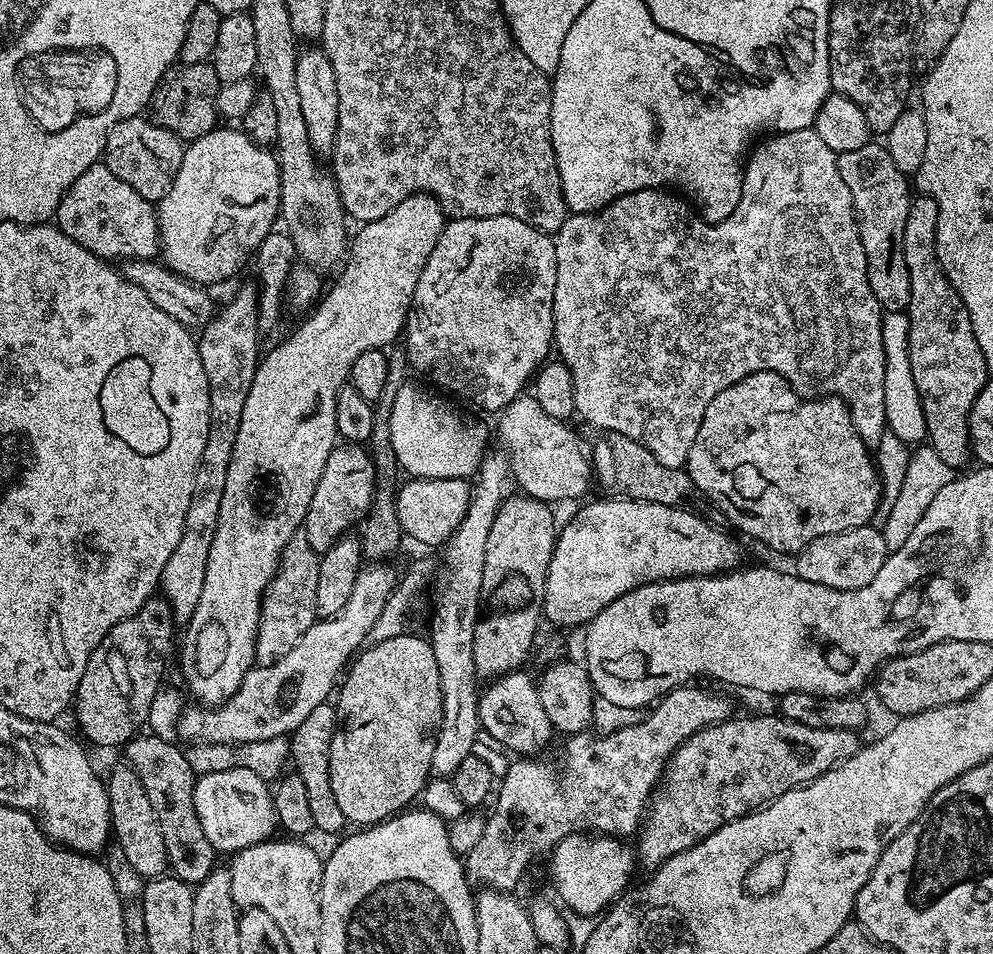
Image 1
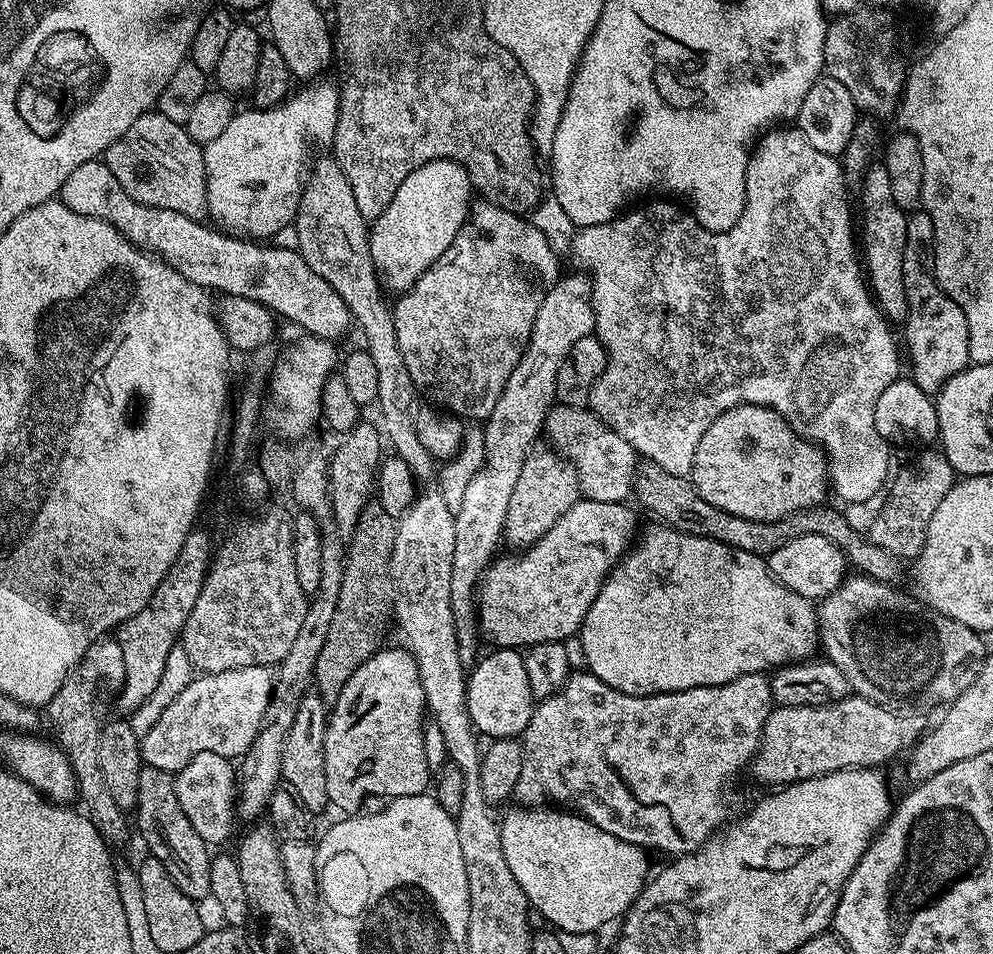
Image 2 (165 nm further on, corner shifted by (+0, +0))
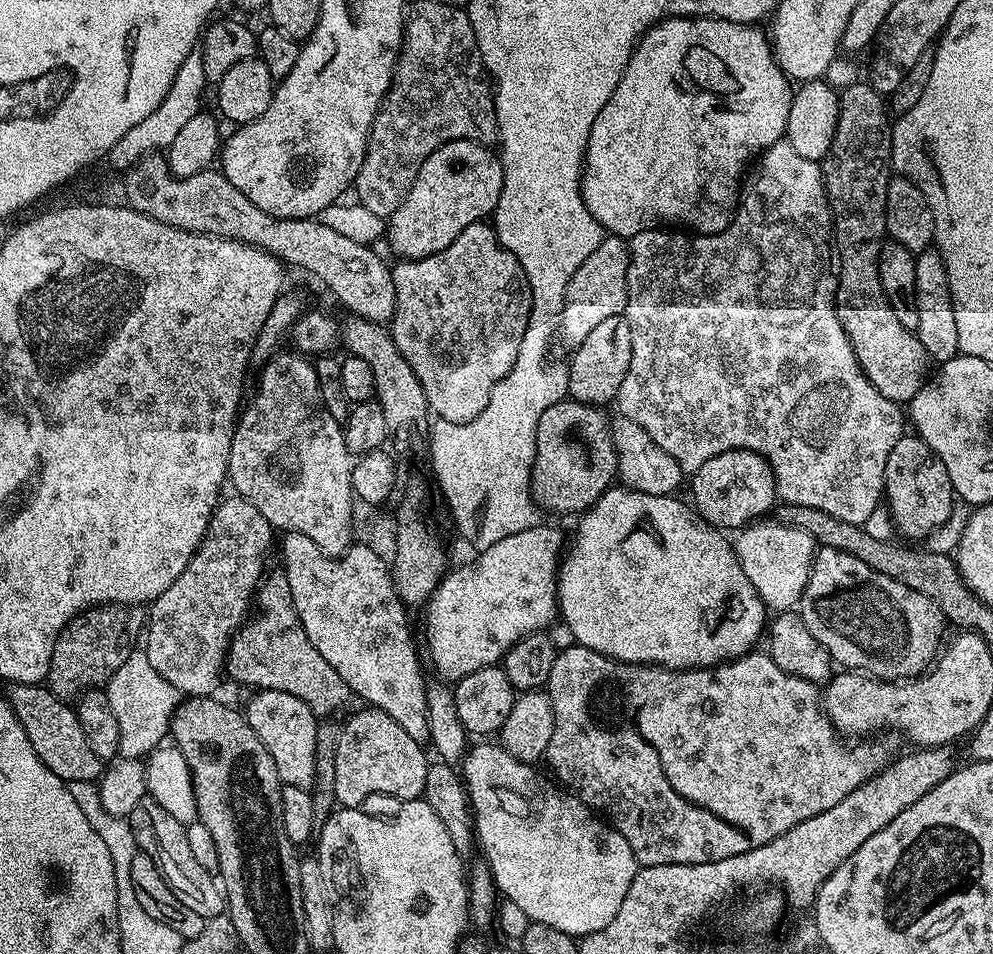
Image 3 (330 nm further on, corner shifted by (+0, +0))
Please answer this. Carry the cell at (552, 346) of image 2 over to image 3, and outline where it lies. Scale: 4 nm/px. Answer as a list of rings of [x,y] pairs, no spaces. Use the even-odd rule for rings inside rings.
[[[605,235],[603,242],[574,270],[570,286],[566,286],[564,305],[558,325],[558,340],[575,350],[601,322],[611,316],[623,316],[628,301],[628,258],[630,244],[623,236]]]

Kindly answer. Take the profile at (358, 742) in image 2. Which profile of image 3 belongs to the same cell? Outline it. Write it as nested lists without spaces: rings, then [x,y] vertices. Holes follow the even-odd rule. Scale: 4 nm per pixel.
[[[371,706],[361,709],[342,724],[335,759],[337,805],[360,808],[367,796],[393,796],[396,802],[421,799],[430,763],[430,757],[424,753],[425,745],[414,742],[390,714]]]

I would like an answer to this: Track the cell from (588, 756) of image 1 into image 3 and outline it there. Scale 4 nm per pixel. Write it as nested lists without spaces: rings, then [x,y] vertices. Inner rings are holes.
[[[575,643],[566,649],[557,651],[554,658],[554,667],[550,670],[550,678],[546,685],[546,691],[554,710],[554,734],[550,734],[550,746],[546,753],[546,764],[552,767],[553,773],[551,772],[551,775],[565,789],[578,794],[580,801],[587,808],[592,809],[593,812],[599,814],[607,823],[611,824],[613,828],[617,828],[620,831],[622,838],[626,838],[626,842],[630,842],[630,850],[634,850],[634,858],[637,865],[640,866],[709,864],[715,860],[730,858],[734,854],[746,854],[746,850],[754,850],[758,846],[762,846],[766,842],[770,842],[774,838],[786,834],[794,826],[798,826],[798,822],[806,822],[806,818],[814,818],[814,814],[822,814],[822,810],[831,810],[832,807],[838,806],[838,802],[842,802],[842,798],[846,798],[846,794],[850,794],[850,790],[858,790],[858,786],[862,786],[862,782],[866,782],[874,774],[878,774],[886,765],[892,763],[894,759],[892,744],[888,740],[880,740],[884,738],[864,738],[859,742],[853,743],[856,744],[853,748],[847,748],[843,744],[845,741],[842,739],[841,733],[836,731],[836,727],[829,720],[827,714],[824,713],[821,689],[808,680],[803,680],[797,676],[788,676],[782,670],[778,670],[778,666],[773,662],[772,657],[764,650],[753,650],[744,656],[739,656],[736,660],[727,660],[724,664],[715,664],[713,668],[686,668],[681,670],[678,668],[660,668],[656,664],[624,664],[620,660],[613,658],[613,656],[603,656],[586,646]]]

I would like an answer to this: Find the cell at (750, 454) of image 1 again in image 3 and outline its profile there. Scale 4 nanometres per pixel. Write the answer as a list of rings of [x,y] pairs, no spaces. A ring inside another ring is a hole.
[[[735,448],[726,454],[718,454],[706,462],[697,472],[691,473],[691,503],[708,524],[721,530],[739,530],[773,511],[777,503],[776,476],[763,456],[750,450]]]

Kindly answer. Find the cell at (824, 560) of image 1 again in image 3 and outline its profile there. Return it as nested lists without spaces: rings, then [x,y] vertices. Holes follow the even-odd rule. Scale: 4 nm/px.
[[[761,518],[741,529],[735,537],[736,557],[746,570],[746,578],[758,590],[765,609],[773,613],[787,612],[800,603],[800,595],[806,590],[810,578],[812,558],[818,547],[816,540],[806,534],[806,530],[788,528],[775,518]]]

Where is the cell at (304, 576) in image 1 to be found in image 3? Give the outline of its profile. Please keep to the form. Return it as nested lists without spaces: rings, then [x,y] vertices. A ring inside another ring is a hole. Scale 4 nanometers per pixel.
[[[229,496],[229,500],[228,497],[221,499],[212,511],[212,520],[208,524],[204,541],[196,548],[186,570],[182,570],[182,574],[178,574],[178,578],[170,582],[170,590],[162,590],[162,594],[158,594],[158,598],[152,601],[147,609],[148,616],[146,612],[146,627],[142,632],[142,649],[146,658],[154,670],[185,697],[212,696],[215,693],[215,688],[220,684],[220,676],[222,680],[226,672],[228,643],[236,629],[253,611],[254,597],[269,567],[268,555],[274,552],[274,525],[266,522],[262,514],[258,514],[258,506],[241,496]]]

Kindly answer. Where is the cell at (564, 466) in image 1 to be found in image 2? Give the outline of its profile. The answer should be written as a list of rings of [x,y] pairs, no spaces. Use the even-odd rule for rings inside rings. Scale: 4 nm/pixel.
[[[557,403],[548,411],[548,417],[544,419],[543,435],[546,440],[548,436],[549,441],[547,440],[547,443],[551,445],[554,451],[563,456],[565,460],[569,460],[574,466],[580,483],[580,495],[583,499],[623,504],[629,499],[627,496],[633,495],[632,483],[638,467],[638,457],[634,446],[630,446],[630,442],[626,442],[626,438],[622,438],[622,434],[618,434],[613,428],[601,422],[596,417],[595,412],[587,407],[575,408]]]

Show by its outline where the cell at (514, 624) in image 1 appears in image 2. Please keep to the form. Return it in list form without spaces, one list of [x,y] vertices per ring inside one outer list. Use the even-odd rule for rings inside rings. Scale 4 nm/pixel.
[[[540,446],[532,451],[522,462],[522,474],[518,474],[518,482],[514,485],[514,494],[510,497],[510,510],[506,510],[504,535],[502,537],[509,549],[523,550],[532,547],[534,542],[570,510],[581,499],[578,474],[569,460],[565,460],[551,447]]]

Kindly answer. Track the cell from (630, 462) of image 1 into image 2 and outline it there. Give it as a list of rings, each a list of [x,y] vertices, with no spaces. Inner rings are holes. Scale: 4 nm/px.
[[[651,462],[641,463],[637,467],[636,477],[632,483],[632,490],[635,499],[640,499],[641,506],[646,511],[653,512],[656,515],[653,517],[657,521],[667,524],[669,528],[676,528],[679,532],[694,534],[702,538],[714,538],[714,542],[722,542],[726,546],[734,546],[734,550],[746,550],[746,554],[758,554],[767,558],[770,554],[774,554],[774,550],[778,550],[778,546],[786,546],[786,542],[794,542],[794,538],[802,538],[806,534],[818,534],[822,538],[826,538],[826,542],[834,542],[834,546],[838,546],[838,550],[842,550],[842,554],[848,560],[849,565],[857,573],[869,576],[871,580],[883,580],[885,582],[896,582],[896,579],[900,576],[901,558],[876,545],[865,533],[854,530],[847,522],[843,511],[839,507],[837,509],[828,508],[829,506],[807,508],[806,510],[798,510],[786,518],[778,518],[770,522],[758,522],[750,518],[738,518],[718,506],[710,506],[710,502],[706,502],[700,497],[698,490],[692,485],[689,477],[670,474],[670,470],[662,470],[662,466]]]

